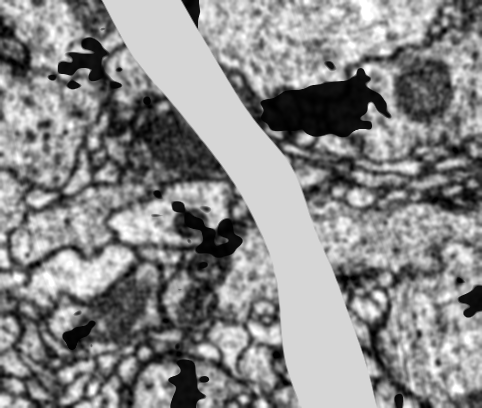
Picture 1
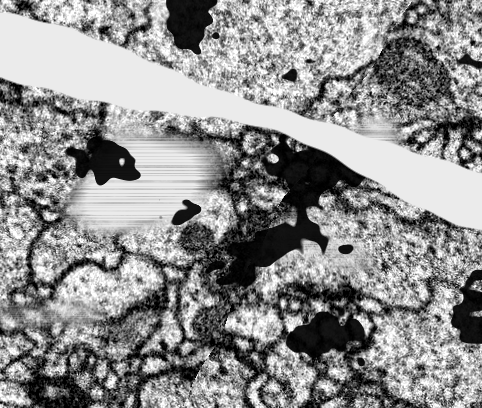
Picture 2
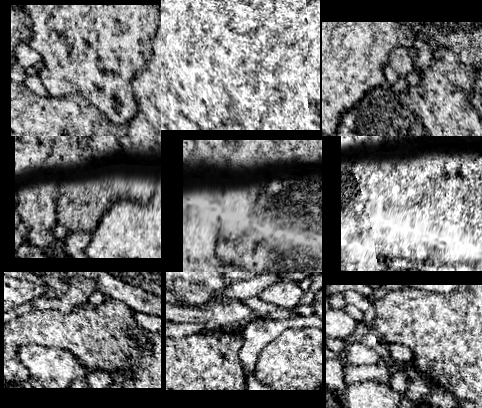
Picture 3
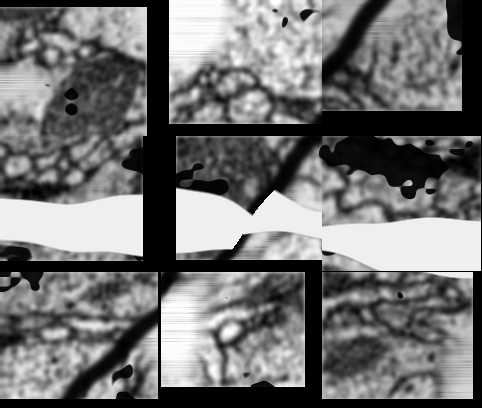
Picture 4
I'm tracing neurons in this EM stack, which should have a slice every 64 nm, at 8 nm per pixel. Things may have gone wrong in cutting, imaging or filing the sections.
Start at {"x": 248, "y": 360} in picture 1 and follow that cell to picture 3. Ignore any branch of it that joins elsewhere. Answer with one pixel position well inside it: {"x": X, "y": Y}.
{"x": 292, "y": 360}

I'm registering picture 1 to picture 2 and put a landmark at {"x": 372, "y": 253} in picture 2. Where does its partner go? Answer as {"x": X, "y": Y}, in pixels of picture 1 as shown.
{"x": 390, "y": 232}

